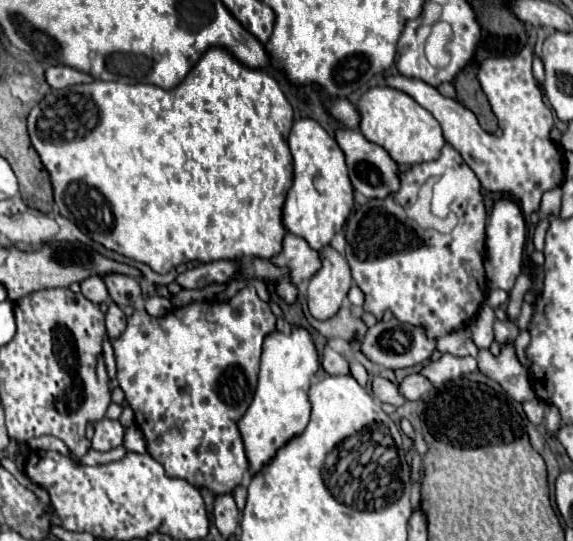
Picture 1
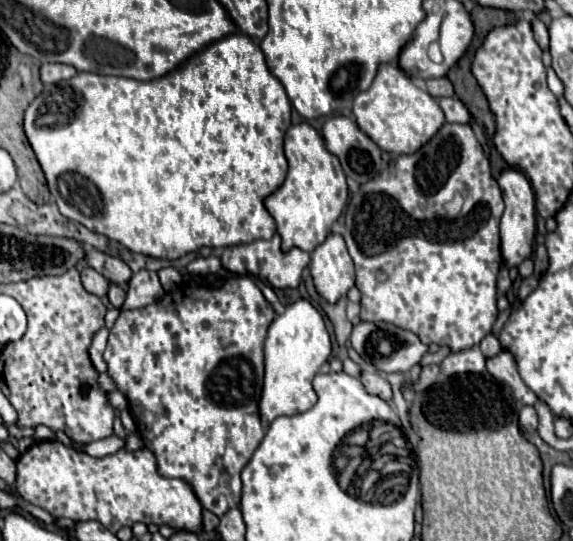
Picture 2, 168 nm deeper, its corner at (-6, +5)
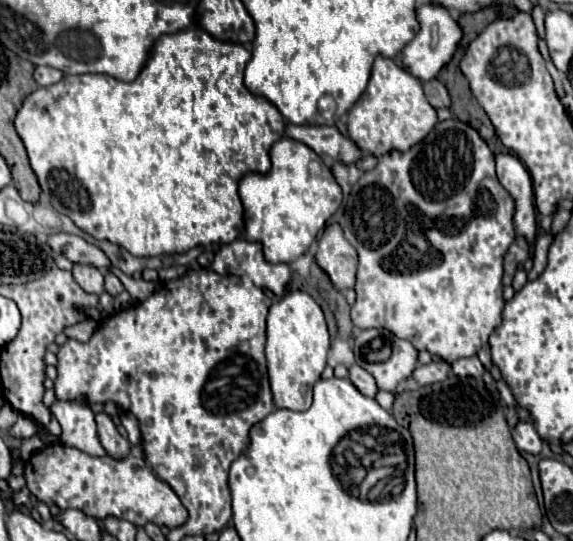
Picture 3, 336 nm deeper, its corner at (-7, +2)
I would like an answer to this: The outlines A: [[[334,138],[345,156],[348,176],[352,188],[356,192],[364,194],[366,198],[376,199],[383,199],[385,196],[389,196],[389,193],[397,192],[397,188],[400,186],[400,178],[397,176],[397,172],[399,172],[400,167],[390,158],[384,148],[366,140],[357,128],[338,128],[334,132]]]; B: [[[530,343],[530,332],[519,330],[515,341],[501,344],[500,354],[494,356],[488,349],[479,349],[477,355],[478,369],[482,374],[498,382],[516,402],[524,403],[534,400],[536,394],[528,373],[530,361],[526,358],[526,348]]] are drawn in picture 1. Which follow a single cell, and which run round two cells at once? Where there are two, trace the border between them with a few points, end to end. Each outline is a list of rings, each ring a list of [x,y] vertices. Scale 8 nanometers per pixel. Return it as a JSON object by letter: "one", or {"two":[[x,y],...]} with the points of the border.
{"A":"one","B":{"two":[[514,341],[513,345],[517,358],[527,368]]}}

